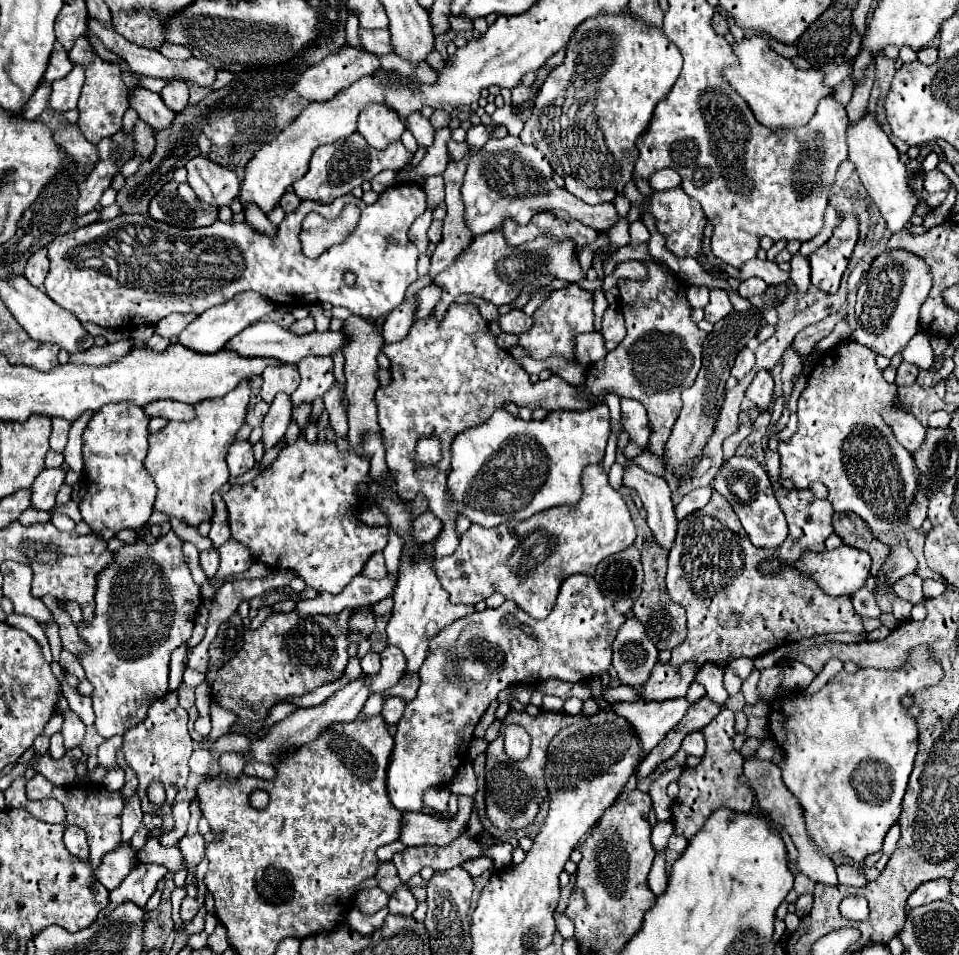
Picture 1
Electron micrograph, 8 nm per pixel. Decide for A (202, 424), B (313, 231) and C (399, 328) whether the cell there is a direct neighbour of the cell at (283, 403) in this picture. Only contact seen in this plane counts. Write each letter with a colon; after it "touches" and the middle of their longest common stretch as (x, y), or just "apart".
A: apart
B: apart
C: apart

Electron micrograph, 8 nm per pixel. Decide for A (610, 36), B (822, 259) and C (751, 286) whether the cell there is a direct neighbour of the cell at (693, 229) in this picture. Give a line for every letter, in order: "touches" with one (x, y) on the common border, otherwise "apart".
A: touches (625, 185)
B: apart
C: apart

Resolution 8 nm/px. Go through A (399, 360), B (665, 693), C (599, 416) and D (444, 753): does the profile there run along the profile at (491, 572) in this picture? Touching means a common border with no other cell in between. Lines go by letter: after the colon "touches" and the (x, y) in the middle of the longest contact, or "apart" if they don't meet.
A: touches (452, 552)
B: apart
C: touches (546, 508)
D: touches (554, 602)

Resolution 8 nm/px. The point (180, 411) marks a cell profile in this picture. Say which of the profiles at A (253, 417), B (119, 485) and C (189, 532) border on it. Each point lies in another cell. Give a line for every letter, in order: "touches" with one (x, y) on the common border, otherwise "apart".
A: apart
B: touches (145, 413)
C: apart

